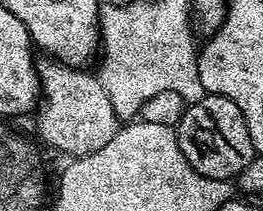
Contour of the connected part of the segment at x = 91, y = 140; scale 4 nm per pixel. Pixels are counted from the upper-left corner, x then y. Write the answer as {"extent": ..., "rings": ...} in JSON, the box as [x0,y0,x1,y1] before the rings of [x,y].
{"extent":[36,57,120,157],"rings":[[[53,57],[39,58],[36,66],[40,84],[40,102],[36,108],[39,137],[48,146],[70,155],[66,157],[91,155],[96,149],[104,149],[116,137],[120,120],[97,74],[89,75],[89,70],[70,67]]]}

